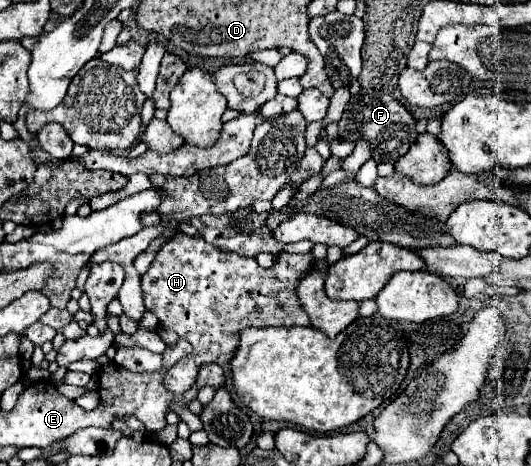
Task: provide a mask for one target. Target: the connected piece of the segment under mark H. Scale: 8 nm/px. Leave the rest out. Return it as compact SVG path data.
M176 233L156 253L150 269L142 275L144 305L162 323L192 345L190 359L174 365L165 374L164 384L174 393L187 391L194 383L198 367L214 363L220 355L236 349L236 335L246 327L294 327L310 325L296 287L314 265L314 255L280 253L270 269L264 269L252 257L222 251L202 237Z

